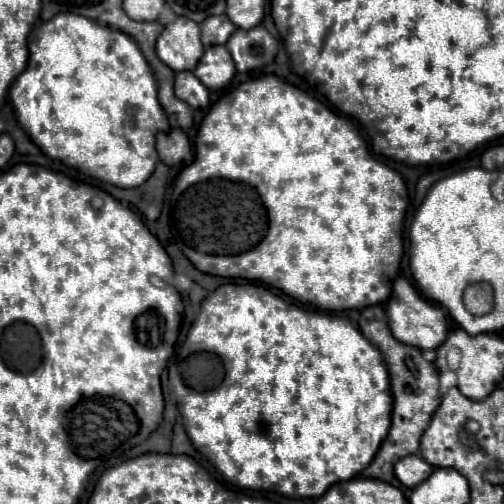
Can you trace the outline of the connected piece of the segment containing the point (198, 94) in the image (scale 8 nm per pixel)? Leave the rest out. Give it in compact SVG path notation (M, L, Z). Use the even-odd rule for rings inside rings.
M178 72L174 82L174 92L180 100L188 102L192 108L206 108L210 104L208 88L198 82L198 78L192 72Z

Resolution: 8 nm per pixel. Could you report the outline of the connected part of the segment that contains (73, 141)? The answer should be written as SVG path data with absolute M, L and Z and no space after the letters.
M56 14L48 22L34 26L28 36L28 50L26 70L10 86L10 98L18 122L32 142L46 156L112 186L134 188L144 184L158 162L154 148L156 134L170 132L170 124L158 102L154 72L138 44L128 34L98 24L96 20L78 14Z

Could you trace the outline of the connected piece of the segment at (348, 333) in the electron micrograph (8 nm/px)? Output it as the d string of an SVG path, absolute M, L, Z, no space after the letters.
M224 284L216 288L208 298L204 298L200 314L192 322L192 328L186 336L184 350L188 350L188 356L180 362L180 376L184 386L192 390L184 398L180 398L180 414L184 420L186 434L190 436L194 448L204 458L208 458L210 464L214 464L220 470L220 474L234 486L250 490L274 488L286 496L320 498L332 484L350 480L358 472L362 472L372 462L374 454L378 452L382 440L388 434L392 412L388 370L384 366L380 350L372 342L368 342L358 330L358 326L354 326L348 318L332 316L324 310L306 310L304 306L298 306L282 296L276 296L260 284Z

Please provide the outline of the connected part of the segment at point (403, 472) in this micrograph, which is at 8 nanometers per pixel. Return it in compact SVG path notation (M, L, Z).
M410 454L406 458L402 458L396 466L394 466L394 472L398 476L398 480L408 486L408 488L414 488L418 486L420 482L424 482L430 474L432 474L434 466L428 464L422 456L418 454Z

